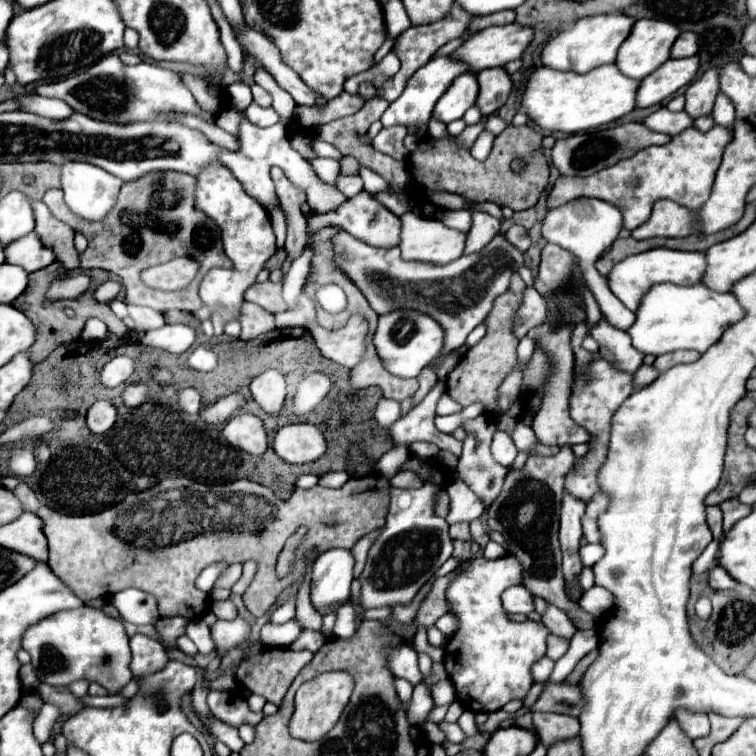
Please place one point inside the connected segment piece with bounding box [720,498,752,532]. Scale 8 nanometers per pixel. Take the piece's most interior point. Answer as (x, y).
(733, 510)

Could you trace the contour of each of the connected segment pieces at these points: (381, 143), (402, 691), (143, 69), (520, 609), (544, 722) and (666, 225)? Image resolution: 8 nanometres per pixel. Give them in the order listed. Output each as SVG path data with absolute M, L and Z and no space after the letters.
M406 126L382 128L380 134L374 138L374 146L378 152L384 152L396 160L406 160L408 158L408 150L404 148L406 134L408 134Z
M396 678L396 692L398 692L402 704L408 706L410 704L410 698L412 698L412 686L410 686L410 682Z
M108 54L100 58L86 72L76 74L72 78L40 84L34 88L34 92L48 98L60 98L76 112L84 112L92 118L108 120L108 122L126 124L126 122L144 122L144 120L170 120L168 114L174 110L190 112L190 114L202 116L208 122L214 122L214 114L204 112L200 106L196 106L194 96L190 94L190 90L186 90L186 86L182 84L176 72L164 70L148 62L126 66L118 58L118 54Z
M514 586L502 594L502 604L510 614L530 614L534 610L534 596L524 586Z
M534 714L534 728L538 730L540 742L548 748L560 740L576 738L580 734L580 720L574 716L564 716L564 714Z
M670 200L656 202L648 222L644 222L631 233L632 237L638 240L656 238L656 236L684 238L690 234L692 234L690 232L690 210Z

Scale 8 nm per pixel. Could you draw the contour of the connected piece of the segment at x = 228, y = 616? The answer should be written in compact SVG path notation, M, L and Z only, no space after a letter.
M230 600L214 602L214 604L212 604L212 612L214 612L220 620L234 620L234 618L236 618L236 606L234 606Z

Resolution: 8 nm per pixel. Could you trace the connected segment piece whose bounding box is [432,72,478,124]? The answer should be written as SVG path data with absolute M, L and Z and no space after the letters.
M472 72L462 74L442 94L442 98L438 100L438 104L436 104L432 114L438 120L442 120L444 124L450 124L452 120L462 118L464 112L476 104L476 98L478 98L476 74L472 74Z

